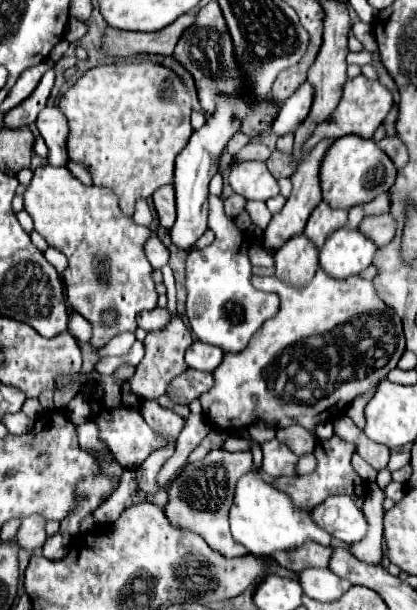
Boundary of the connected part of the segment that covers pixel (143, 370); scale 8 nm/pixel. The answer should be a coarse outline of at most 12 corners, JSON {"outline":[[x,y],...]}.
{"outline":[[178,314],[145,337],[133,393],[165,395],[193,343]]}

